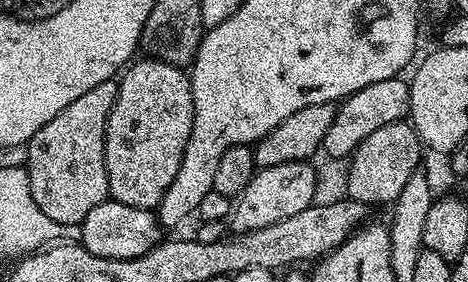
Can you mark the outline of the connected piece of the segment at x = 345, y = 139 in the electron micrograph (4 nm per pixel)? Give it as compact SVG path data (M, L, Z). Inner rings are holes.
M393 76L384 82L372 82L372 86L364 86L364 90L356 90L337 105L332 126L328 126L328 134L324 134L321 151L327 152L334 160L345 161L353 156L355 150L373 134L380 126L388 126L388 122L406 120L410 115L410 86L405 79Z

